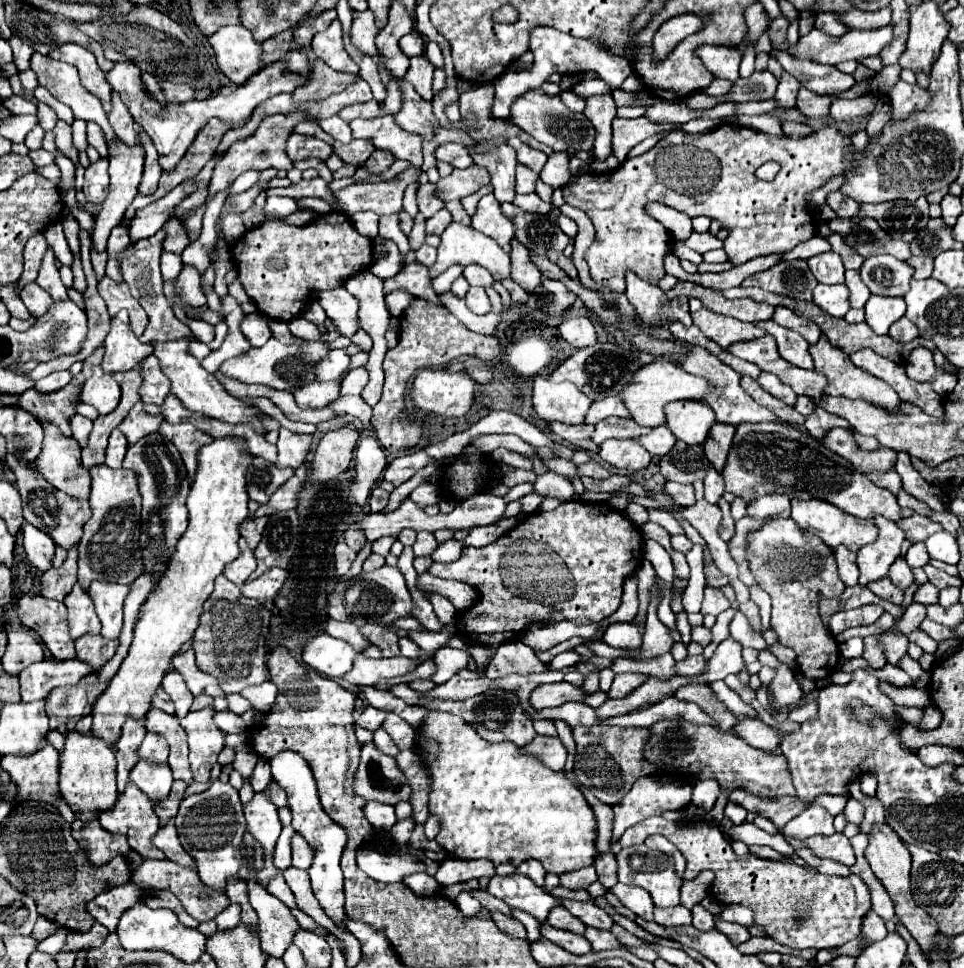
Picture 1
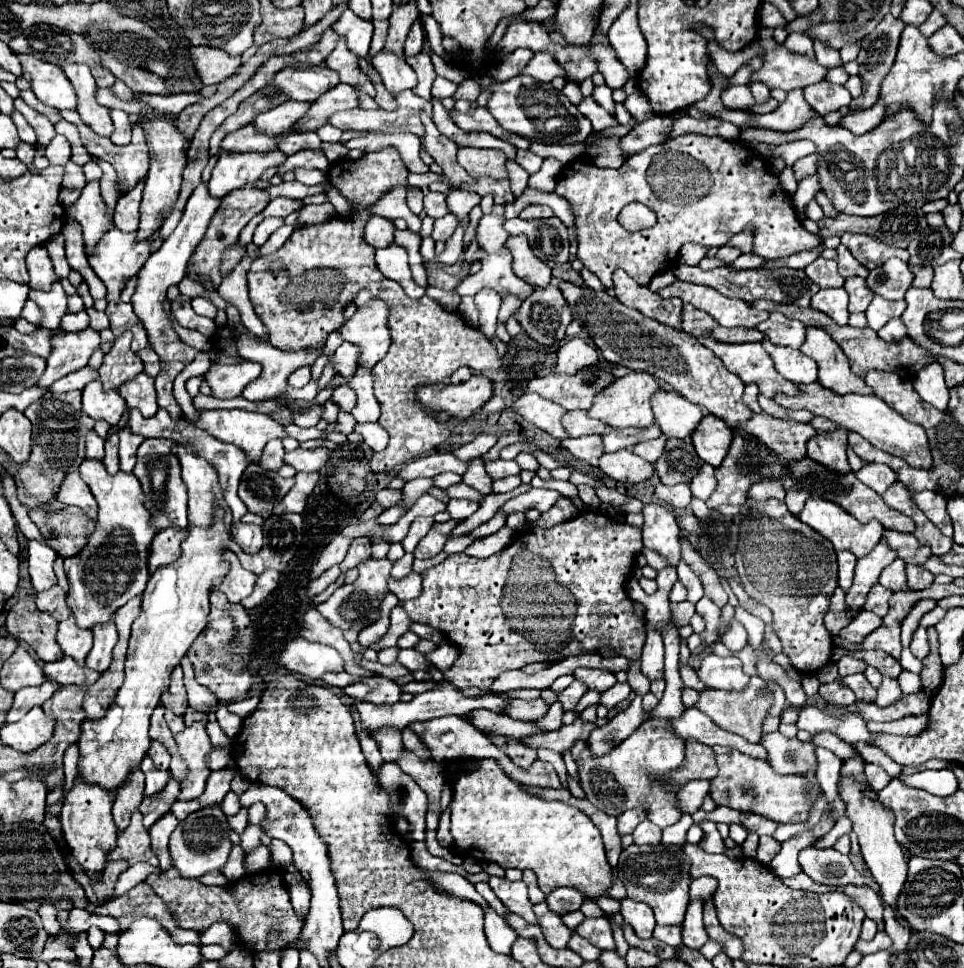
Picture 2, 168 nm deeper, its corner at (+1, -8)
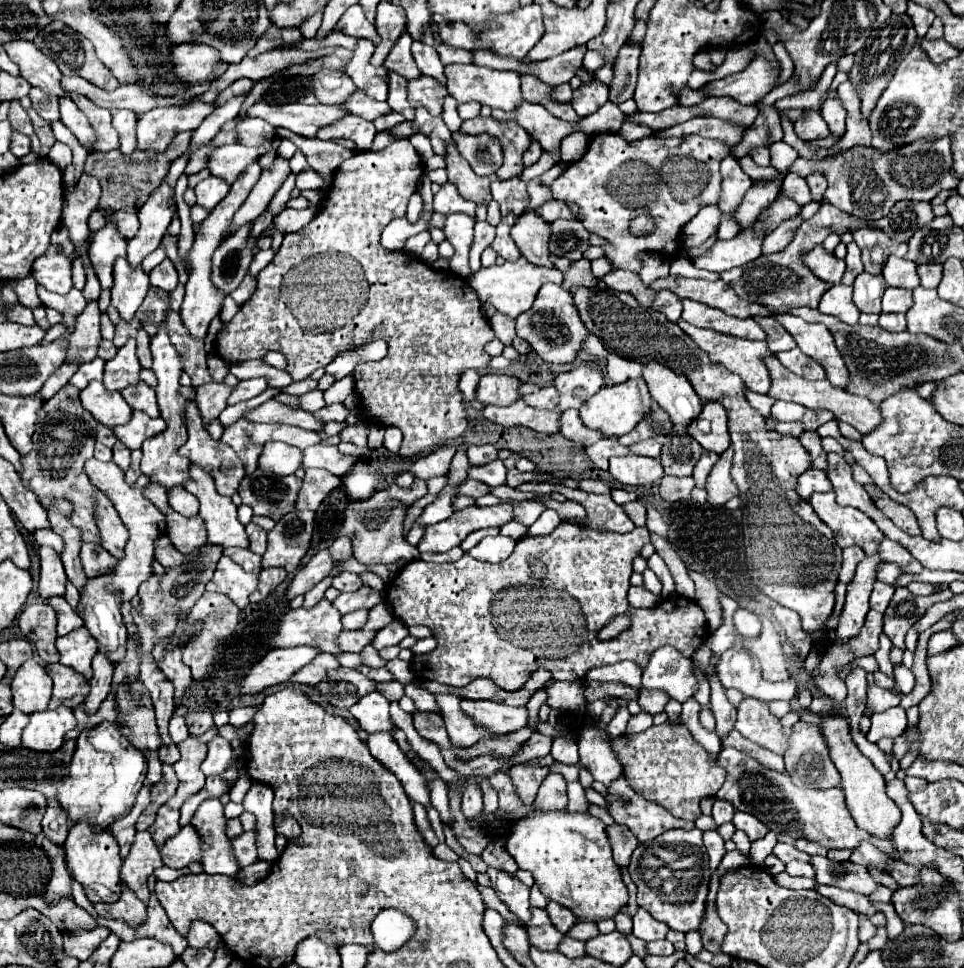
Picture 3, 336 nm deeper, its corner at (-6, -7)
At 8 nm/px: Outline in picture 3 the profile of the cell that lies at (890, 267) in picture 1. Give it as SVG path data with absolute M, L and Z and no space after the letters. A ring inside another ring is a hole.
M890 256L884 272L882 272L884 280L888 286L894 288L906 288L906 290L914 290L916 286L920 286L920 278L916 272L916 264L906 260L906 258L898 258L898 256Z

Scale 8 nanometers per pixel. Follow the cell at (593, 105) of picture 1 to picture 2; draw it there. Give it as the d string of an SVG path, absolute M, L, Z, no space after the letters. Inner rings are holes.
M595 85L593 97L595 97L595 101L597 101L601 107L605 107L609 113L613 113L615 103L613 103L613 99L611 99L611 89L609 89L607 85Z

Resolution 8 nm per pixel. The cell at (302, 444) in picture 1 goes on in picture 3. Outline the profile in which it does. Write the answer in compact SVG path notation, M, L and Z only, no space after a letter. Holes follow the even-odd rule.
M316 444L304 450L302 468L324 468L336 476L344 476L350 472L352 464L356 462L356 456L344 456L336 446L324 446Z

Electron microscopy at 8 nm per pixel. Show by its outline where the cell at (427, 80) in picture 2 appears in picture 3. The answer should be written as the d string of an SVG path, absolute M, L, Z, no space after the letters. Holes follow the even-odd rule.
M414 42L412 44L412 56L424 76L434 78L440 84L446 84L446 74L444 74L444 64L438 58L438 52L434 46L426 46L424 42Z

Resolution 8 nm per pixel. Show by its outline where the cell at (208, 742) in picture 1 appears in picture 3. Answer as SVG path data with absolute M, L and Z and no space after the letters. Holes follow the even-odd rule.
M188 736L184 742L180 742L180 760L174 764L174 770L178 772L178 792L166 802L170 808L180 808L184 800L194 796L204 788L206 776L200 770L200 764L204 762L208 752L208 746L198 740L198 736Z

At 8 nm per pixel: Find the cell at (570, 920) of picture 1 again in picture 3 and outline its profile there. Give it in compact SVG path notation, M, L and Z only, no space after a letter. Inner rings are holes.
M532 910L532 920L524 924L528 932L530 944L538 946L540 950L558 950L558 944L566 934L562 934L556 926L552 926L546 910Z

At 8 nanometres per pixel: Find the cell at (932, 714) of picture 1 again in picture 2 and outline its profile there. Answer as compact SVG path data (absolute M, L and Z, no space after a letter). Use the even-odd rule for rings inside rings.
M909 715L891 723L873 723L869 721L867 727L869 731L879 731L879 733L889 733L889 735L919 735L927 725L925 715Z

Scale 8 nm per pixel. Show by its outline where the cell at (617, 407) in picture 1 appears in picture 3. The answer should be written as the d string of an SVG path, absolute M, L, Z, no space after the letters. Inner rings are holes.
M566 410L560 418L560 434L576 444L588 446L594 444L596 440L602 438L602 432L598 430L590 430L584 426L584 422L578 416L578 410Z

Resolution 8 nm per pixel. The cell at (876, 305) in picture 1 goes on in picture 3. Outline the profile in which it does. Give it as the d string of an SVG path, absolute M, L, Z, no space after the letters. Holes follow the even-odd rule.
M886 288L882 298L884 314L906 314L912 308L912 292L902 288Z

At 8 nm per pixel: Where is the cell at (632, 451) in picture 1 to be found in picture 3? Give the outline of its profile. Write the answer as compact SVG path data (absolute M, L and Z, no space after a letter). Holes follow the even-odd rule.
M620 456L620 458L610 458L610 468L608 472L612 474L614 480L622 484L654 484L664 476L660 460L654 458L644 458L644 456Z

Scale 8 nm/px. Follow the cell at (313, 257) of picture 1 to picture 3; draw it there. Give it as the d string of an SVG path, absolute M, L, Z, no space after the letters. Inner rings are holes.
M396 138L384 150L356 152L352 158L344 160L334 172L332 186L326 192L314 222L306 230L284 236L284 242L278 254L274 256L274 260L258 274L256 292L246 304L240 306L238 314L226 326L222 326L214 342L218 356L228 364L262 358L270 350L282 352L288 360L286 372L294 380L304 380L314 370L318 370L318 366L328 366L328 362L334 360L342 350L356 346L358 340L386 338L388 356L380 362L368 362L358 366L354 370L354 378L356 378L356 392L362 398L360 400L362 414L374 414L374 420L378 424L396 426L402 430L404 440L398 450L400 458L414 458L424 452L428 454L464 434L466 412L462 404L462 394L458 390L458 380L464 370L468 368L482 370L490 364L492 356L484 352L484 346L494 338L490 324L480 314L480 300L464 278L454 276L452 272L436 272L426 262L412 260L404 252L390 252L380 246L382 228L390 220L402 218L406 214L408 198L416 192L416 184L422 172L424 172L422 158L418 158L418 152L414 150L414 146L410 146L408 138ZM324 252L348 254L362 266L364 278L368 282L368 298L362 310L350 320L350 324L336 330L306 332L300 326L298 318L292 314L292 310L280 300L280 288L284 276L294 266Z

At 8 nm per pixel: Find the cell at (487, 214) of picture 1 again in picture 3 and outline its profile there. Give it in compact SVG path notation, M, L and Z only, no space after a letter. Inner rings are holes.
M506 214L500 224L496 226L496 238L492 242L492 248L496 250L496 254L500 254L504 260L518 260L520 258L520 252L516 250L516 244L514 240L510 238L510 230L516 222L516 216L514 214Z

